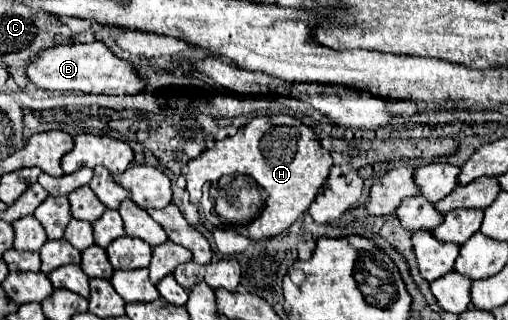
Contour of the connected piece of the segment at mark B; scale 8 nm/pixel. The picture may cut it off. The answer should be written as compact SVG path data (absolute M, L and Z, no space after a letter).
M102 41L92 43L74 43L74 45L58 45L40 51L26 67L28 79L40 87L50 91L82 91L82 93L95 95L134 95L144 87L142 77L136 69L118 59Z

